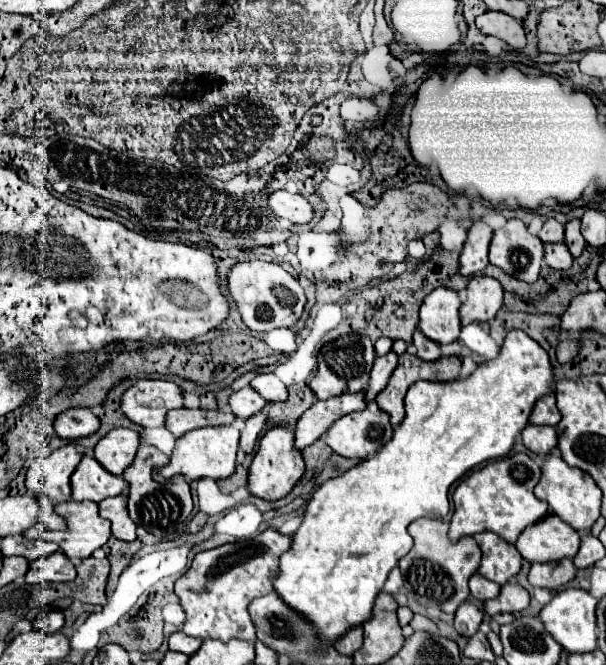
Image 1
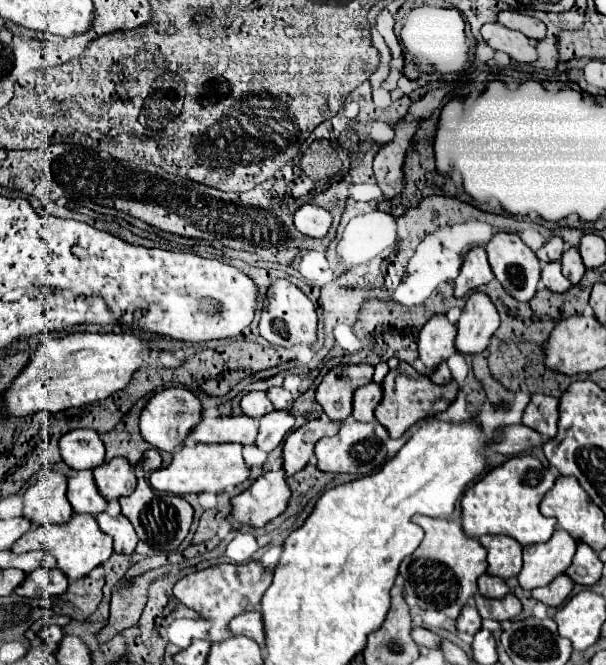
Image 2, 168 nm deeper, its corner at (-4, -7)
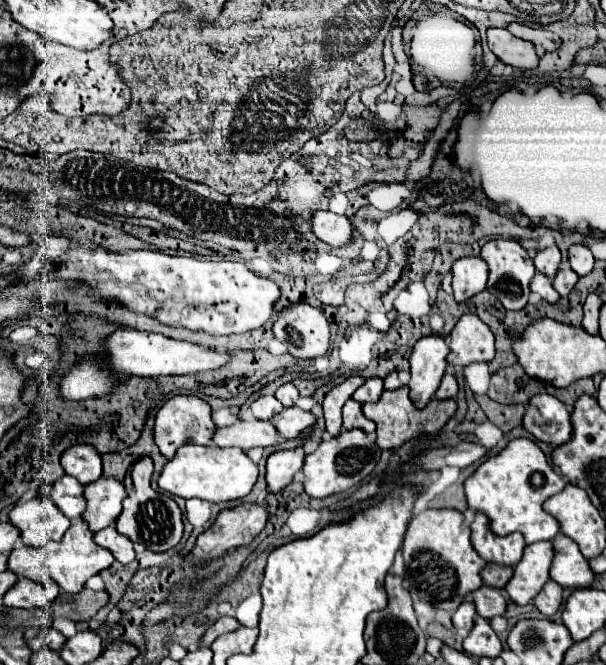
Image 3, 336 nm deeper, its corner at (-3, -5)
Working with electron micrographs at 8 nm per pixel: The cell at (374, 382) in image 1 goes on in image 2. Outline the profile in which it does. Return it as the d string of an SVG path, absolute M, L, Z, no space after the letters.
M367 384L363 388L357 388L355 396L353 396L353 418L357 422L373 422L373 410L381 400L381 384Z

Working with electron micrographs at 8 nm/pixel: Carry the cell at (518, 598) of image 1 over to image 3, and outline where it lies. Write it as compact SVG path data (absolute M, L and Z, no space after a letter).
M480 586L478 590L472 592L472 598L474 598L476 612L486 620L490 620L494 616L504 616L504 612L506 612L506 598L504 598L502 590L498 590L498 588Z

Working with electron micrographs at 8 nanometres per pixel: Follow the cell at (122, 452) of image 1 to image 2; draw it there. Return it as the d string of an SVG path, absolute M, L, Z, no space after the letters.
M113 458L93 470L95 486L107 502L129 496L135 490L135 474L125 458Z

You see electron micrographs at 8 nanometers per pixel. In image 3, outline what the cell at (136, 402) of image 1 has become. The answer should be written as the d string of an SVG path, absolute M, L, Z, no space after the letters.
M178 394L164 402L164 406L156 414L154 422L154 442L160 448L160 452L170 460L176 450L184 444L208 444L216 426L210 418L210 406L192 394Z

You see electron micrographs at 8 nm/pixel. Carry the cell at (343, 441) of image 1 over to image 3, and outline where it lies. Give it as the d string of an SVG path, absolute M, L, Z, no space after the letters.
M360 428L342 430L338 436L334 436L330 440L322 440L318 444L318 448L306 456L306 462L302 468L304 488L306 488L308 496L324 498L324 496L338 494L338 492L352 488L354 484L362 482L364 478L368 478L374 472L374 468L380 460L380 454L382 454L382 450L378 448L376 440Z

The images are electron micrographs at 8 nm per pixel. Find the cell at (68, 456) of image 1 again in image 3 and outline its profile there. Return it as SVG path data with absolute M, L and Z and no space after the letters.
M36 496L10 510L10 522L18 526L24 544L44 546L46 542L62 538L70 520L44 496Z

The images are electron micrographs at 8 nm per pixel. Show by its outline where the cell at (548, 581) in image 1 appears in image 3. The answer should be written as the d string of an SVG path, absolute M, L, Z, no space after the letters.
M548 580L546 586L544 586L544 588L538 592L538 596L534 598L534 606L536 606L542 614L552 616L552 614L558 612L560 604L562 604L562 586L560 586L558 582L554 582L554 580Z

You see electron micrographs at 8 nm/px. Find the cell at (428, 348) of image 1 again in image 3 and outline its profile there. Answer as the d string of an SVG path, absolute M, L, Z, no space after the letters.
M444 374L442 382L440 382L440 388L436 390L436 398L456 398L458 394L458 384L456 384L456 378L452 374Z

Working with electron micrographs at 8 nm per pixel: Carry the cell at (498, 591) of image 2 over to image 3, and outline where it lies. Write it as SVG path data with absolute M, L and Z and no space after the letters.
M488 564L482 572L480 572L482 580L486 586L492 588L504 588L506 582L512 578L512 566L498 566L498 564Z

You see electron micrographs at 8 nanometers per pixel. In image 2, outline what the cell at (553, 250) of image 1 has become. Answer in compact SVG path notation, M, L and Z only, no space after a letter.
M551 262L551 264L543 264L541 268L541 284L551 290L551 292L565 292L571 288L571 282L565 280L565 276L561 276L561 264L559 262Z

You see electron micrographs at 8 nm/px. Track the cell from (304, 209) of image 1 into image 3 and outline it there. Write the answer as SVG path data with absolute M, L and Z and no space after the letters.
M316 210L310 218L312 232L330 246L344 246L352 238L352 224L346 216L328 212L328 210Z

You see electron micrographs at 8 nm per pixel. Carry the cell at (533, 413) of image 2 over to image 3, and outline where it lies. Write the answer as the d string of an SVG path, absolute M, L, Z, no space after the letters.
M536 394L530 398L528 410L524 414L524 428L536 440L560 446L572 436L570 412L558 398L550 394Z

